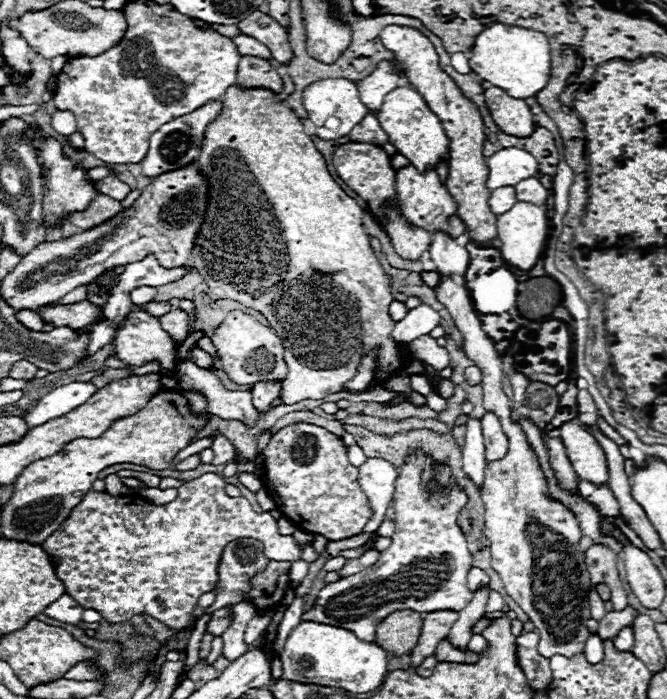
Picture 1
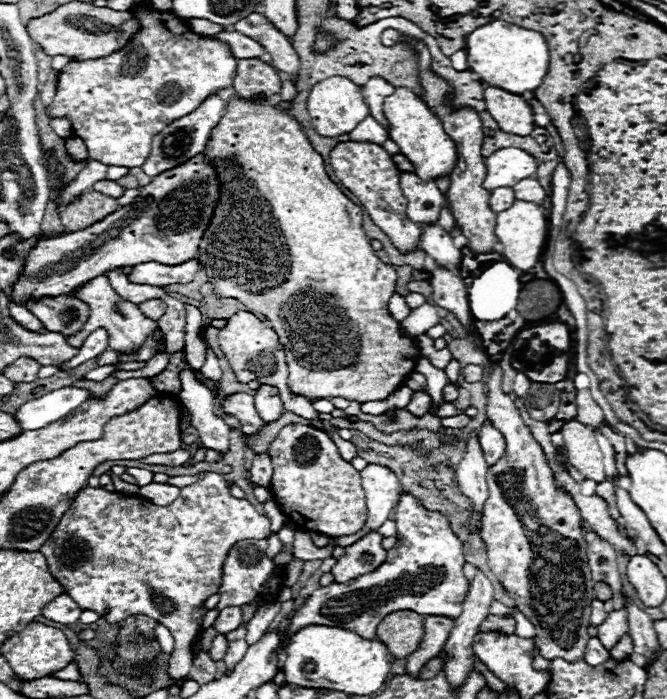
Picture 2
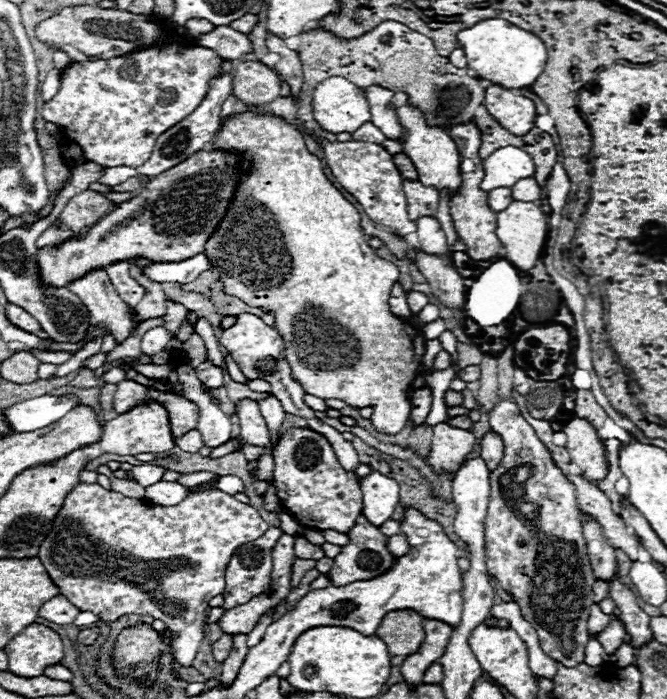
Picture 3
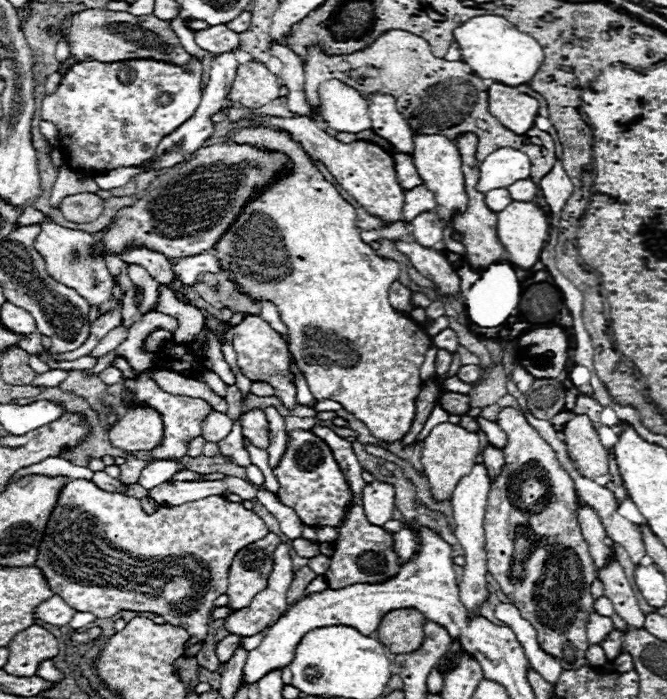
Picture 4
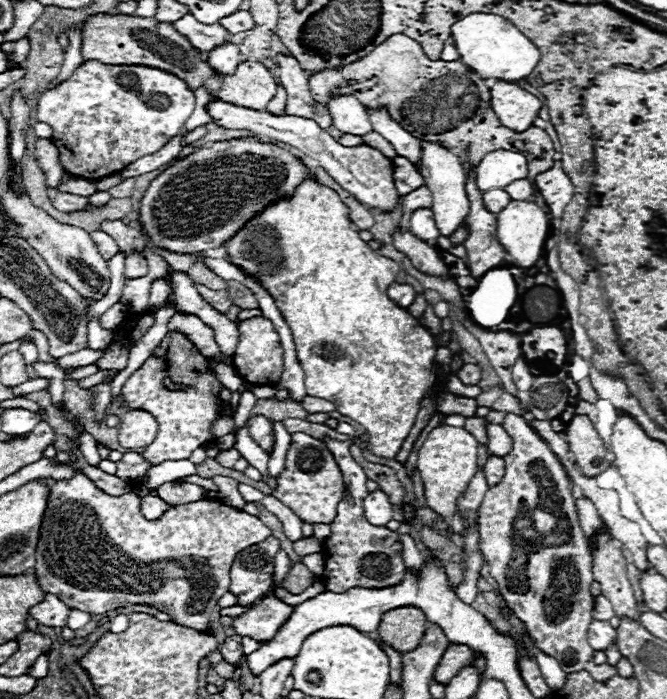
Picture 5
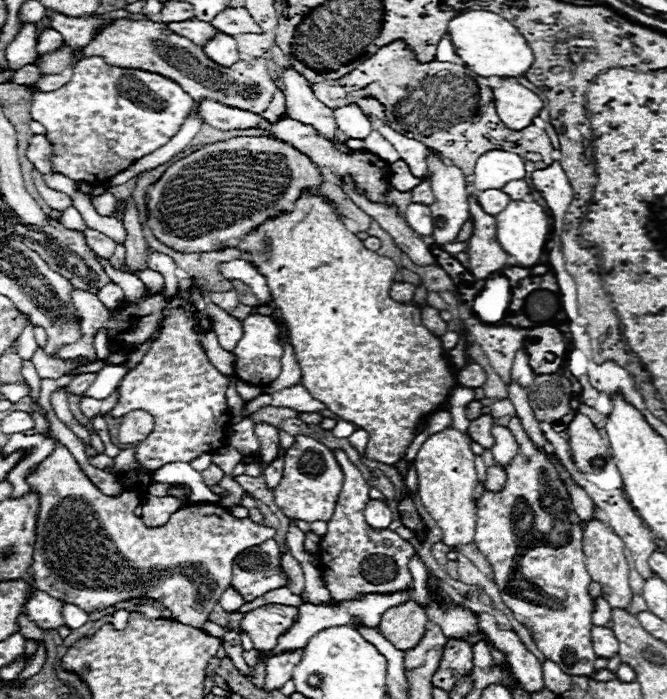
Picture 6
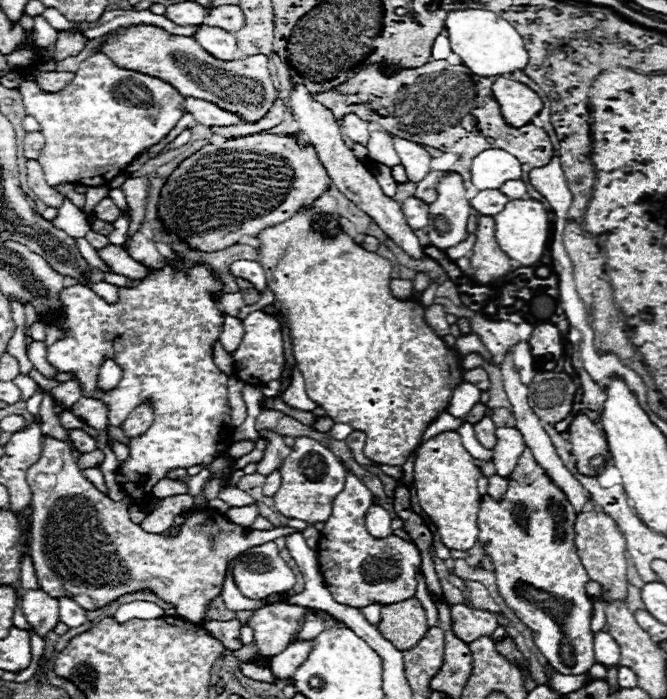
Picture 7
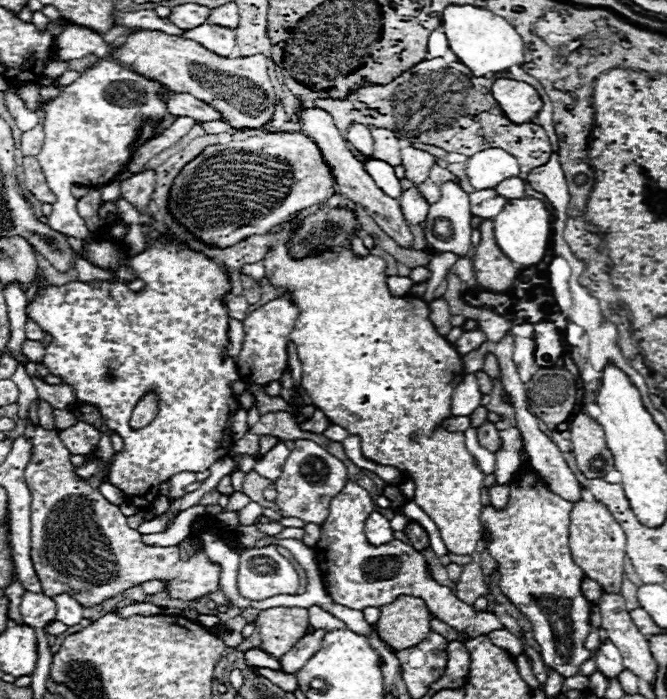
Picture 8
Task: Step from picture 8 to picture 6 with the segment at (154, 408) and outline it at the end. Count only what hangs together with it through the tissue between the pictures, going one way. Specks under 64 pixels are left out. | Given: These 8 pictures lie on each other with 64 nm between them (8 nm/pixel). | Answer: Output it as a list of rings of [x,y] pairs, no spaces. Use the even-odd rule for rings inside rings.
[[[144,410],[128,412],[120,422],[118,440],[122,444],[138,444],[152,432],[152,426],[154,426],[152,414],[144,412]]]

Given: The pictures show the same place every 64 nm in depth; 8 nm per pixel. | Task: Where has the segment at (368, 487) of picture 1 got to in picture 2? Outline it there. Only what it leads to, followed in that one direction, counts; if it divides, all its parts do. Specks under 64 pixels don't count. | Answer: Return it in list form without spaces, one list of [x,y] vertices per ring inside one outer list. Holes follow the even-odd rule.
[[[368,464],[364,470],[360,470],[360,478],[362,478],[362,488],[366,492],[368,520],[360,532],[356,534],[330,537],[341,547],[353,544],[370,530],[378,530],[382,526],[382,522],[388,518],[390,510],[398,502],[400,482],[398,482],[396,474],[392,474],[390,468],[380,466],[380,464]]]

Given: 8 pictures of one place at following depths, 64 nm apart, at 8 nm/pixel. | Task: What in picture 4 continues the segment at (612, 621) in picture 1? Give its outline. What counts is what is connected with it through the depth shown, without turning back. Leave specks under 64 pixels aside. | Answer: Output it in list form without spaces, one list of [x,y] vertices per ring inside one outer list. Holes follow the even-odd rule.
[[[612,628],[610,634],[606,636],[606,640],[602,642],[602,648],[604,648],[608,660],[614,660],[620,654],[620,650],[622,650],[620,640],[622,640],[622,632],[618,628]]]

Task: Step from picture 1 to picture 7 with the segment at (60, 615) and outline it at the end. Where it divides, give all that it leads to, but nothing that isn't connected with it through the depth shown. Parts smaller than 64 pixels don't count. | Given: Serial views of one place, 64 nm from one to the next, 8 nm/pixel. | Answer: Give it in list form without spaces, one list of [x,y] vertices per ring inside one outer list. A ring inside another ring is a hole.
[[[22,590],[22,612],[32,628],[44,638],[60,622],[58,600],[42,590]]]

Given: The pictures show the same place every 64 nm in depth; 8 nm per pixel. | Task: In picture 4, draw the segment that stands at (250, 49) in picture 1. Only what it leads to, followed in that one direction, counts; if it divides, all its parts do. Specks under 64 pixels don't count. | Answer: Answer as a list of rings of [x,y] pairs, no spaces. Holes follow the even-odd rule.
[[[224,24],[210,26],[206,30],[200,30],[200,32],[194,34],[194,38],[196,38],[196,44],[202,50],[212,52],[214,56],[220,54],[220,52],[232,52],[232,50],[238,50],[240,48],[238,34],[232,32],[232,30],[228,30]]]

